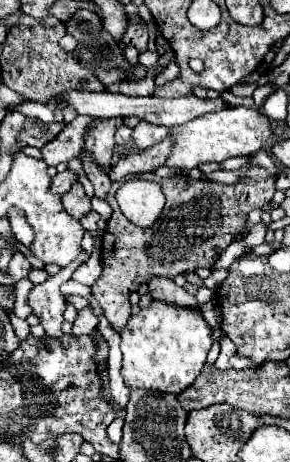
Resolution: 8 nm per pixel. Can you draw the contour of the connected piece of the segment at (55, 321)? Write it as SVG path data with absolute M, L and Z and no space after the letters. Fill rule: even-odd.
M82 249L82 255L74 259L74 263L68 263L66 267L60 269L54 277L48 277L42 285L34 285L30 295L28 295L28 305L32 307L32 313L40 319L40 325L44 327L48 337L62 337L62 323L64 323L64 309L66 309L66 299L60 293L60 285L68 281L74 273L74 269L82 263L88 261L88 253Z

